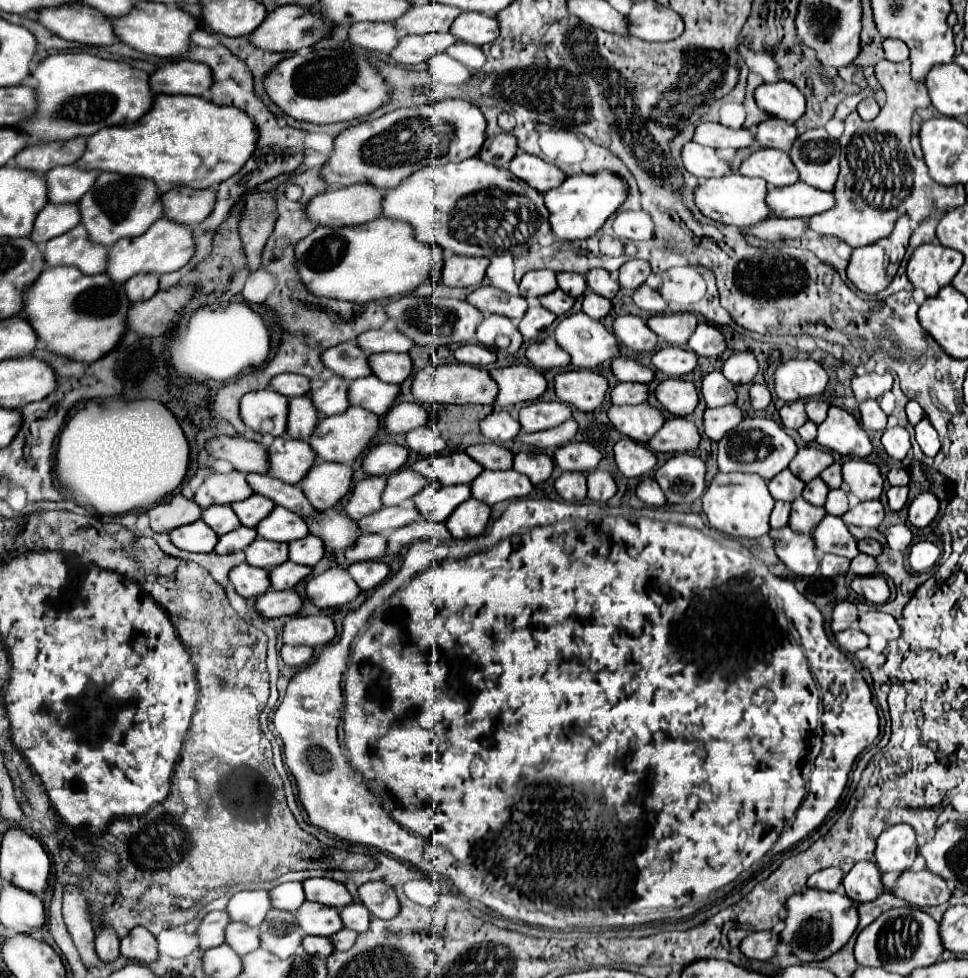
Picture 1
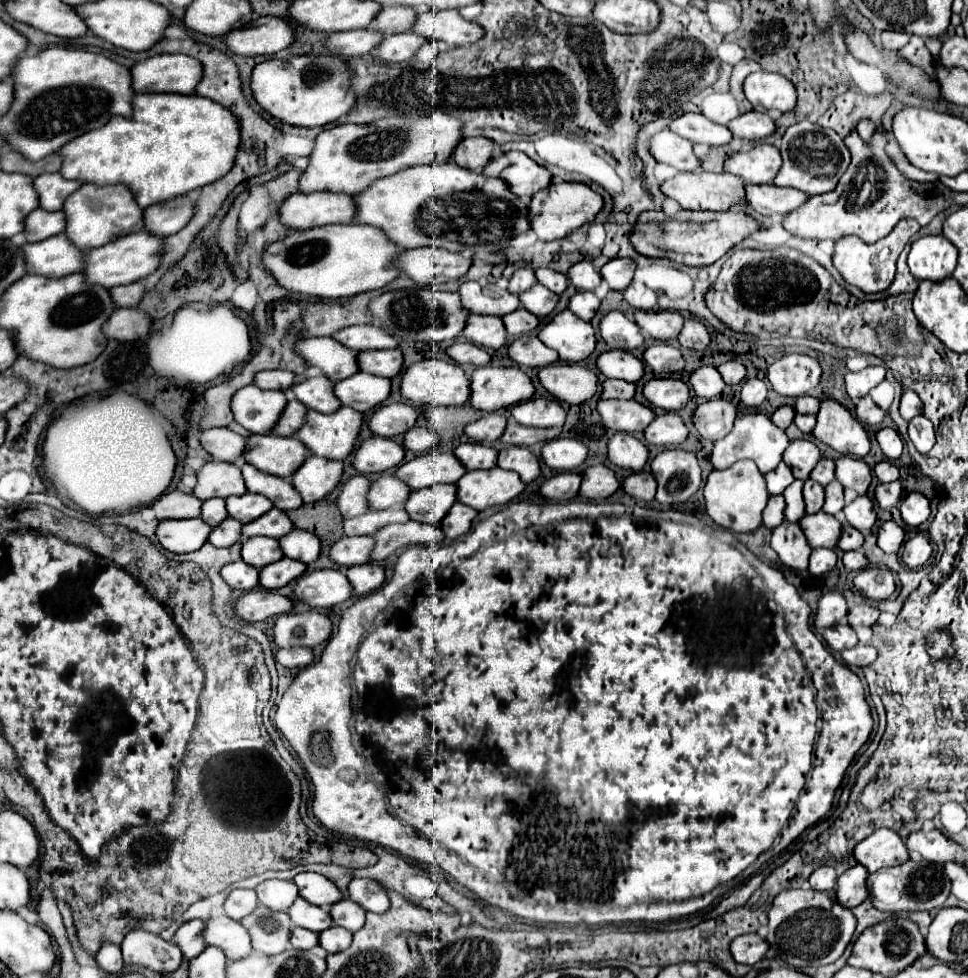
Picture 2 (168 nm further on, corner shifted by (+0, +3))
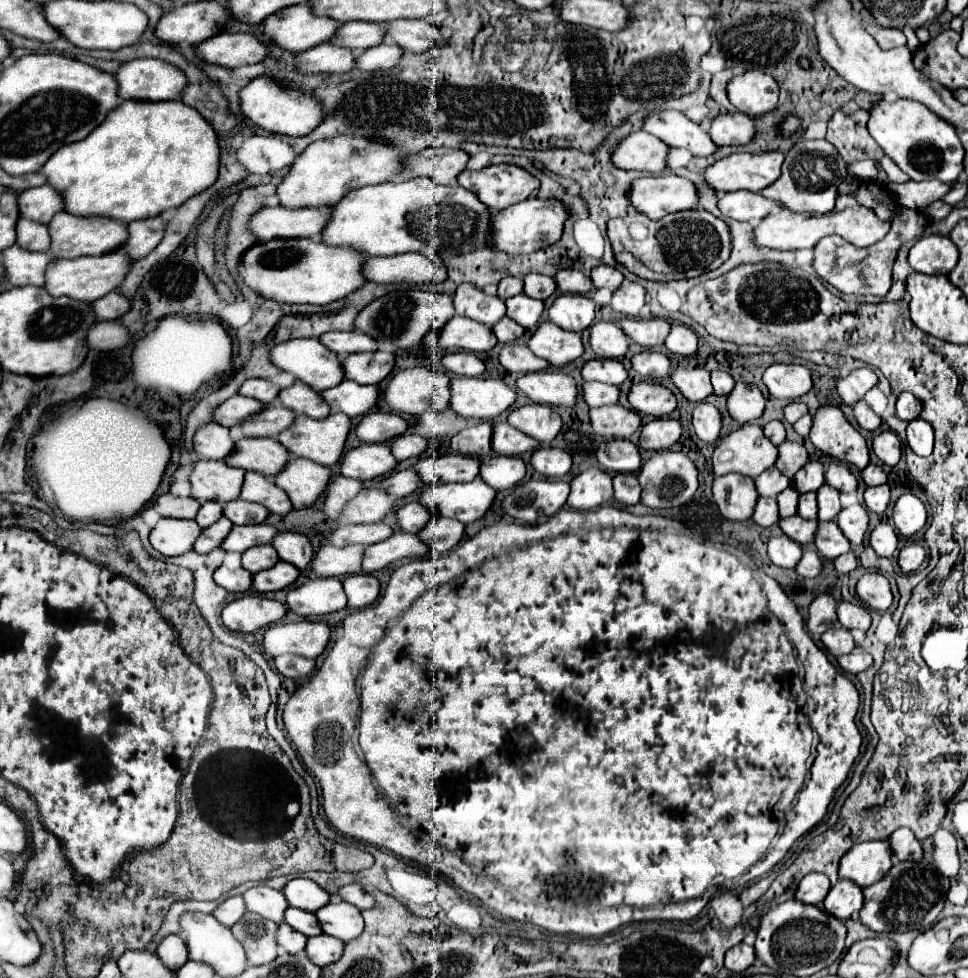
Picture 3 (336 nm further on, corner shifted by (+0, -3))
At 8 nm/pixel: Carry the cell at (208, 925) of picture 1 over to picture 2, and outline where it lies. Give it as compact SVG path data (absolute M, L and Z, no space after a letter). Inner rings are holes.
M193 919L193 921L183 923L177 929L177 933L173 935L173 939L175 939L175 945L181 949L181 953L187 959L197 957L205 949L205 941L203 941L203 921Z

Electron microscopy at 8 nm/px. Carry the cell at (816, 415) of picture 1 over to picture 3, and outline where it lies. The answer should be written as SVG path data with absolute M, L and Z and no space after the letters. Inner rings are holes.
M793 401L793 403L789 403L789 405L785 407L785 421L795 423L797 419L801 419L801 417L807 415L807 413L809 413L809 409L807 409L807 405L805 405L803 401Z

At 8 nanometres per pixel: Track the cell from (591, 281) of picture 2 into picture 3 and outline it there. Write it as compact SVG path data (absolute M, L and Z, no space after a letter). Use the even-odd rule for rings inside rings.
M561 269L555 275L557 281L557 289L559 293L577 293L577 295L587 295L593 287L591 279L579 271L579 269Z

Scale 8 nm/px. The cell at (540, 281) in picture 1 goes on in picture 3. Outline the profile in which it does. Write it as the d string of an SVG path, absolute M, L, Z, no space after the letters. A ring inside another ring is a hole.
M505 277L499 281L499 289L497 289L497 295L501 299L509 299L513 295L519 295L523 293L523 281L519 277Z

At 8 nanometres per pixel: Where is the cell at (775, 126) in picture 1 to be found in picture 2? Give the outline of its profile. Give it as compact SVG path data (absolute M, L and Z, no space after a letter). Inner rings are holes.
M751 109L747 113L741 113L737 119L729 121L727 129L733 133L733 137L757 141L757 139L767 139L775 133L775 121L769 117L769 113Z

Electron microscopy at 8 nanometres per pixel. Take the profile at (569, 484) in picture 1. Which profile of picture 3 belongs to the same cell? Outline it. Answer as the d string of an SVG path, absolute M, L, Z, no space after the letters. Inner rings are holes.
M529 479L505 493L503 511L521 523L537 523L565 505L569 489L567 481Z

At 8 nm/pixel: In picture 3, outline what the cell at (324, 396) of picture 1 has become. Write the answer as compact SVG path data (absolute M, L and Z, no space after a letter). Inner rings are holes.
M295 381L291 387L283 389L279 393L279 401L297 415L309 415L313 419L325 419L331 413L325 399L303 381Z

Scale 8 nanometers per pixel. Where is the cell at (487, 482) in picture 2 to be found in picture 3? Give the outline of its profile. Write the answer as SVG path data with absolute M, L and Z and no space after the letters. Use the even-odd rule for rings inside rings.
M481 477L467 483L431 485L421 501L441 517L453 517L461 523L473 523L481 519L493 505L497 489L483 483Z

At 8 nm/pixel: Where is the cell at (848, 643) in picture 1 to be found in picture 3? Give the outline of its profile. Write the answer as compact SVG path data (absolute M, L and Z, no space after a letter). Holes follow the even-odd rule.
M835 627L835 629L831 629L831 631L825 631L825 633L821 635L821 641L823 641L823 645L827 647L827 651L829 651L831 655L835 655L835 657L847 655L847 653L851 653L851 651L855 649L855 641L853 641L851 631L847 631L847 629L843 629L843 627Z

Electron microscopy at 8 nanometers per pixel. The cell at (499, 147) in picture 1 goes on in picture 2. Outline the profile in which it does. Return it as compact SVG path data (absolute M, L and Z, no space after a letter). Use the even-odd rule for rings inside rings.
M467 137L459 141L451 159L457 165L463 165L465 169L479 173L491 161L491 151L493 151L493 141L485 137Z

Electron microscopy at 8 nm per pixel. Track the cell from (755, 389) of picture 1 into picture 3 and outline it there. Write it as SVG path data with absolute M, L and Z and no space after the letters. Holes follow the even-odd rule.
M737 383L727 397L727 409L737 423L751 423L763 415L765 399L757 385Z

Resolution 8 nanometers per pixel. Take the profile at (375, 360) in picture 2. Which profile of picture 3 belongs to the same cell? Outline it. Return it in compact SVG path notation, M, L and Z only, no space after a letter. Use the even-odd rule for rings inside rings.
M385 351L353 353L343 361L345 377L361 385L381 383L393 371L393 365L395 365L395 355Z

